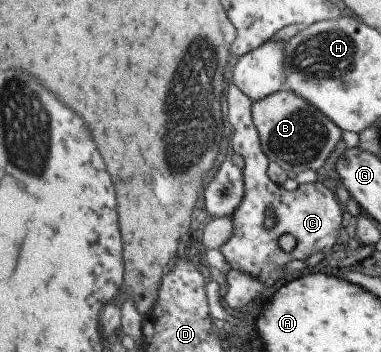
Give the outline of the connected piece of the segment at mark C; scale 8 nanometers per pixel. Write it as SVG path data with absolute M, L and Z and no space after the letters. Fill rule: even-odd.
M230 83L228 95L228 119L232 123L232 145L235 153L244 159L243 180L245 192L239 208L232 214L235 232L220 251L231 265L231 269L259 277L267 287L272 286L284 276L281 271L293 259L306 260L311 255L327 253L339 247L342 239L342 214L341 203L335 196L330 183L319 179L309 184L300 184L293 191L275 184L267 174L269 159L264 155L259 140L259 133L252 119L251 105L253 101L241 89ZM268 207L273 211L274 225L266 228L266 211ZM285 233L294 235L297 241L296 248L291 253L285 253L278 246L278 238Z

